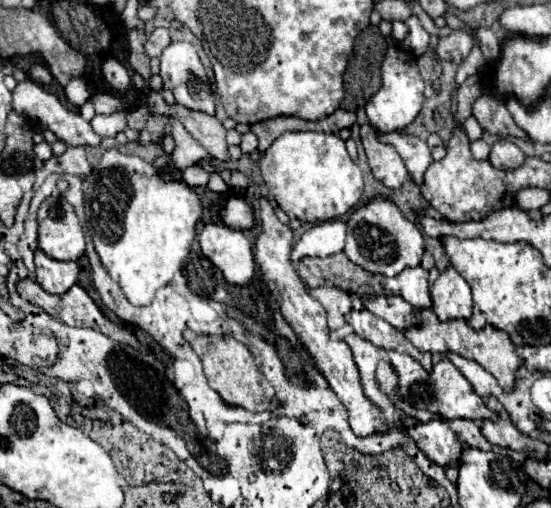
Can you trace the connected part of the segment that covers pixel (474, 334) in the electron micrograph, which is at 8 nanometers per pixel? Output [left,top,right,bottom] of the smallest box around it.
[406,308,520,390]

